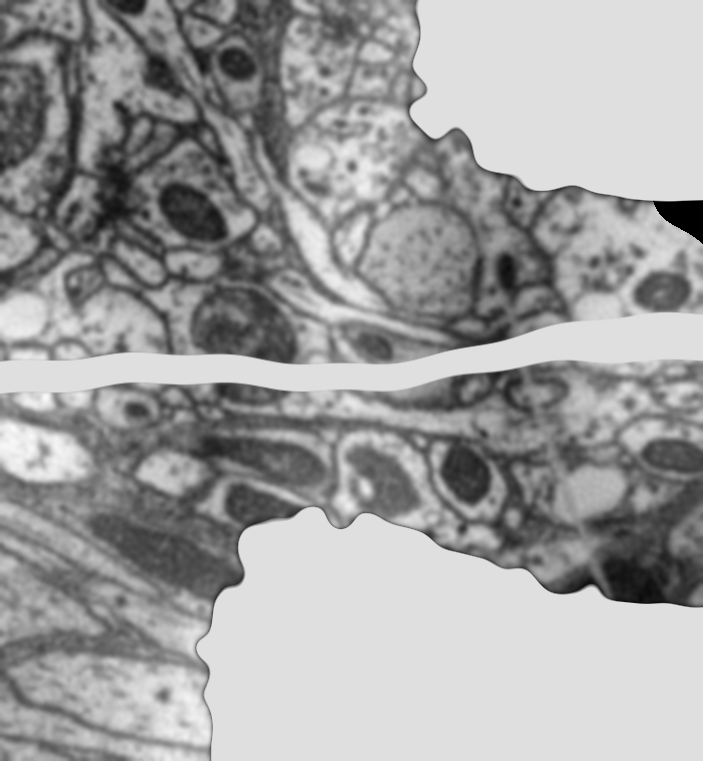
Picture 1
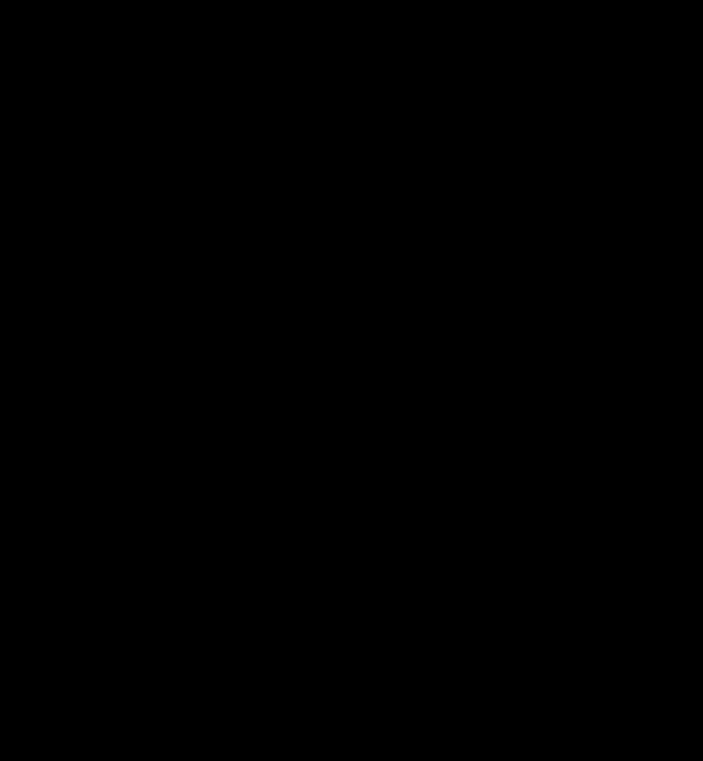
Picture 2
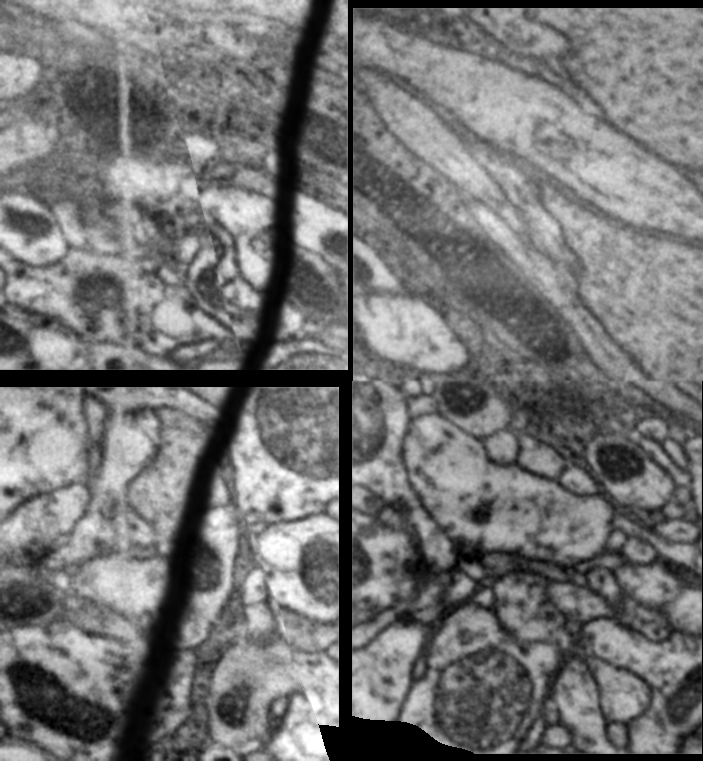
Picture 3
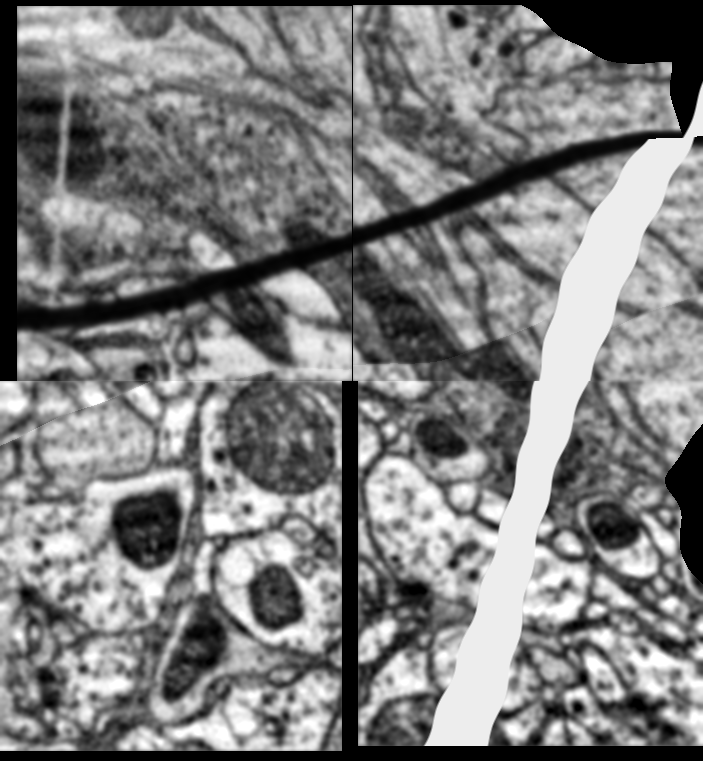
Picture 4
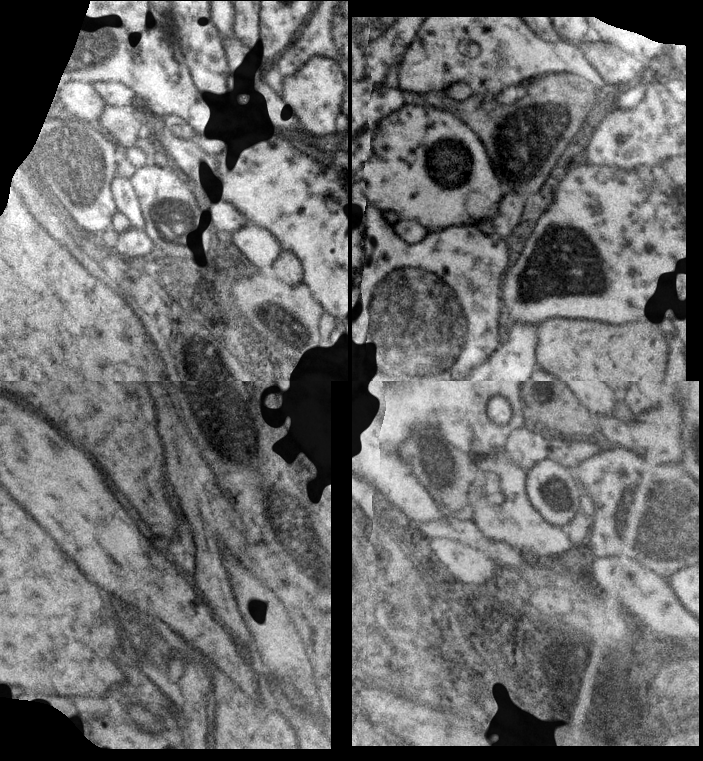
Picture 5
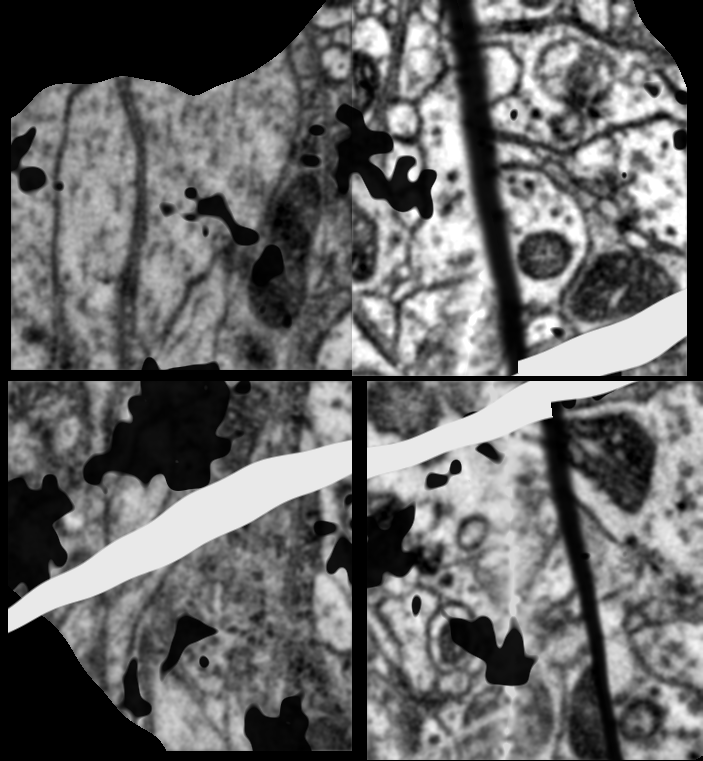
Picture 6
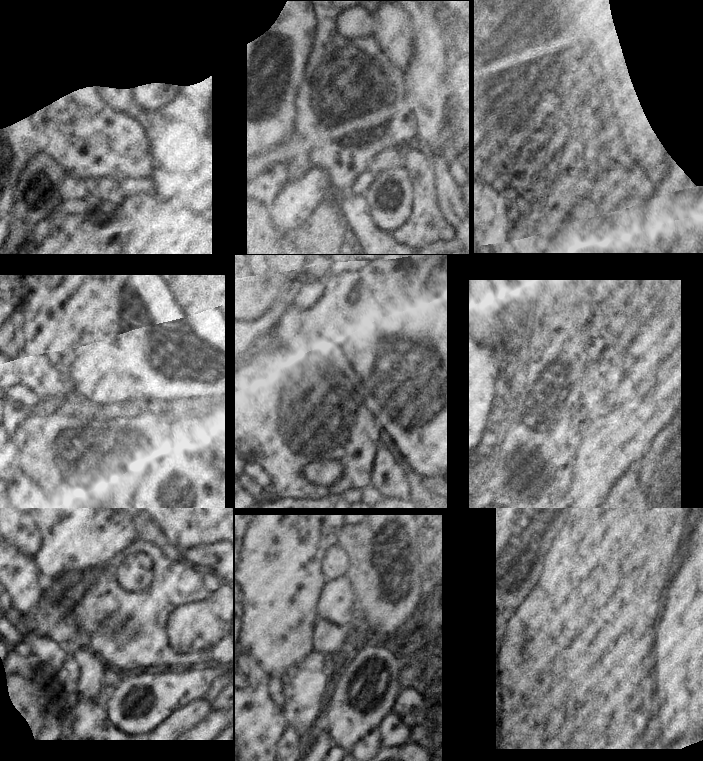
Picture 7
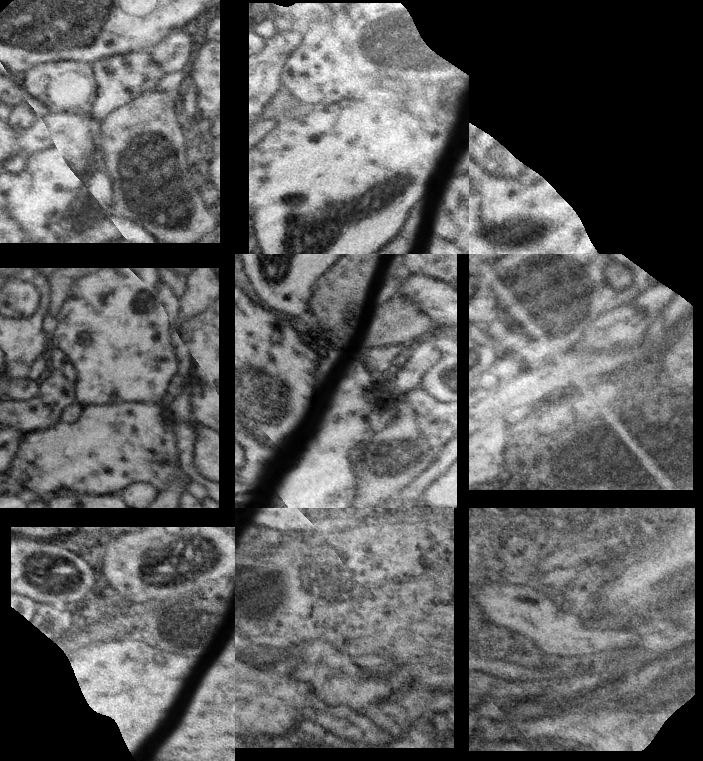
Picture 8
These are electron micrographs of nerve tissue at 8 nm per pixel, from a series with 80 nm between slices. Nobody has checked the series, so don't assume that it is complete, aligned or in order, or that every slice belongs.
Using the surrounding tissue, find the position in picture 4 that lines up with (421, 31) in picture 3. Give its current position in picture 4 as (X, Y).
(374, 115)

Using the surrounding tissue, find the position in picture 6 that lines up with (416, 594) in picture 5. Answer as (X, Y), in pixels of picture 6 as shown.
(265, 596)

